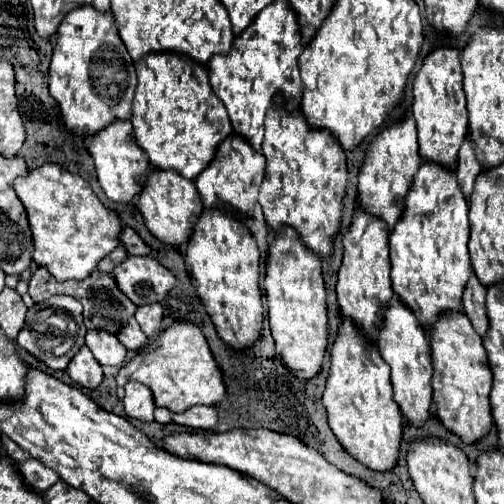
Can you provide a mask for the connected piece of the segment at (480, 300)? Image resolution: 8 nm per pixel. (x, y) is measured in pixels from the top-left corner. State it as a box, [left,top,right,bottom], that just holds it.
[463,276,489,338]

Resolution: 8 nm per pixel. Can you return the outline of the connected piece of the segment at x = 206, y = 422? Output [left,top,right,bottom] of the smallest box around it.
[173,406,217,430]

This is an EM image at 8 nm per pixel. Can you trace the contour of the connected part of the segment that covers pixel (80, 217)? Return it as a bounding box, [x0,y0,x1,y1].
[13,164,121,282]

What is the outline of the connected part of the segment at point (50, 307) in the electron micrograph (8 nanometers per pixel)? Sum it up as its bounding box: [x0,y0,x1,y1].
[17,296,85,370]

